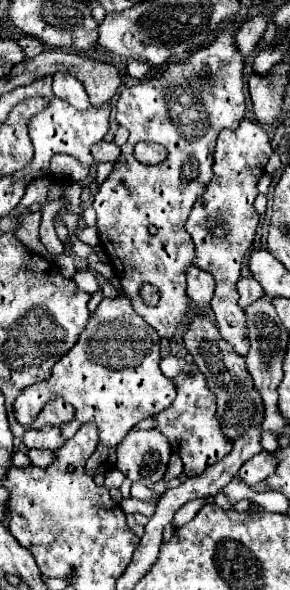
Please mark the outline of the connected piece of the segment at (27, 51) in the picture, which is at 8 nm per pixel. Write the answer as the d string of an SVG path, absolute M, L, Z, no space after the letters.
M22 36L22 38L18 40L18 44L20 44L20 48L24 50L24 62L32 60L34 56L38 56L38 54L44 50L44 46L40 44L40 40L32 40L32 36Z

